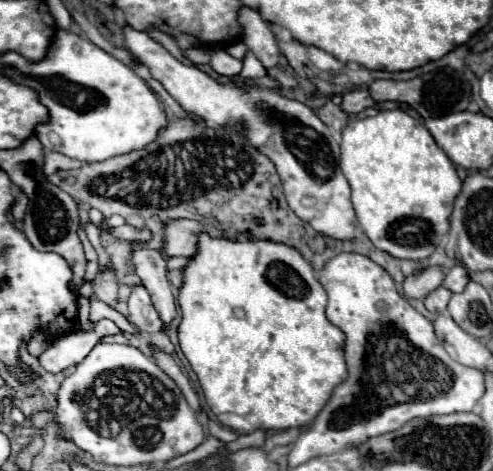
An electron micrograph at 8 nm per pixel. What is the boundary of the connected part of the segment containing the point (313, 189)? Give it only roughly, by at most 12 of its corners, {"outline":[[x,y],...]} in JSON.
{"outline":[[125,26],[127,50],[185,110],[247,124],[287,202],[335,240],[357,236],[339,144],[311,108],[217,84]]}

